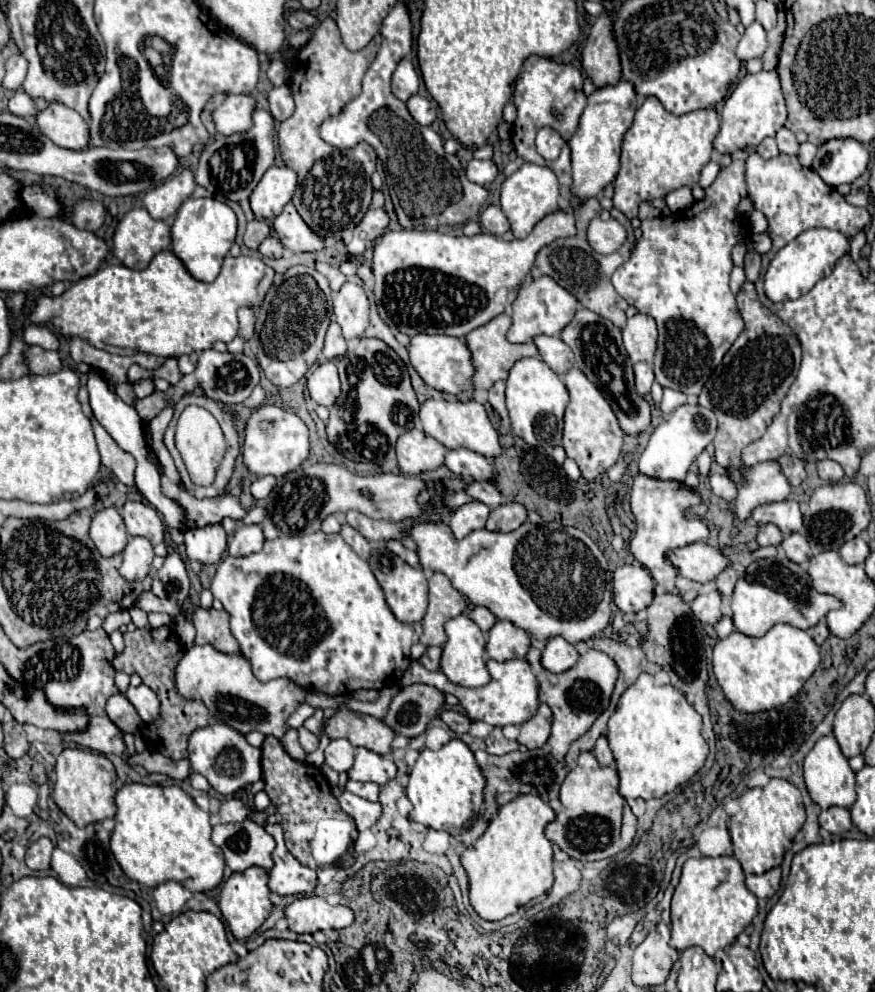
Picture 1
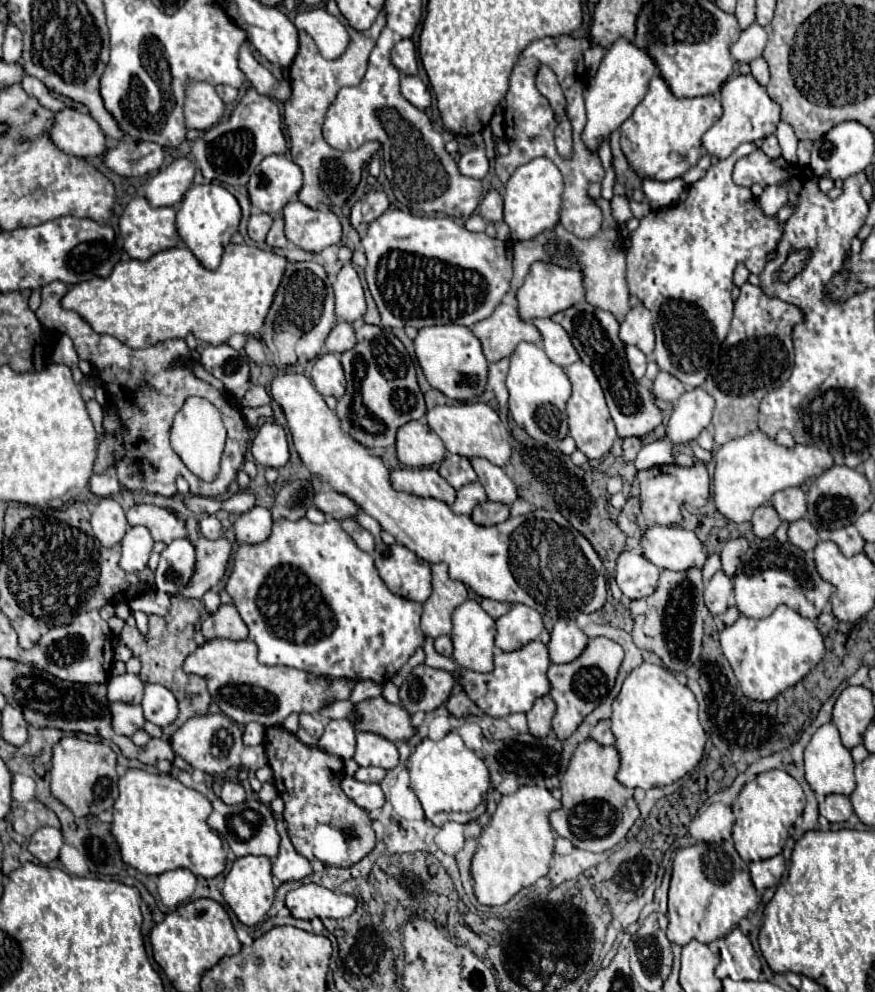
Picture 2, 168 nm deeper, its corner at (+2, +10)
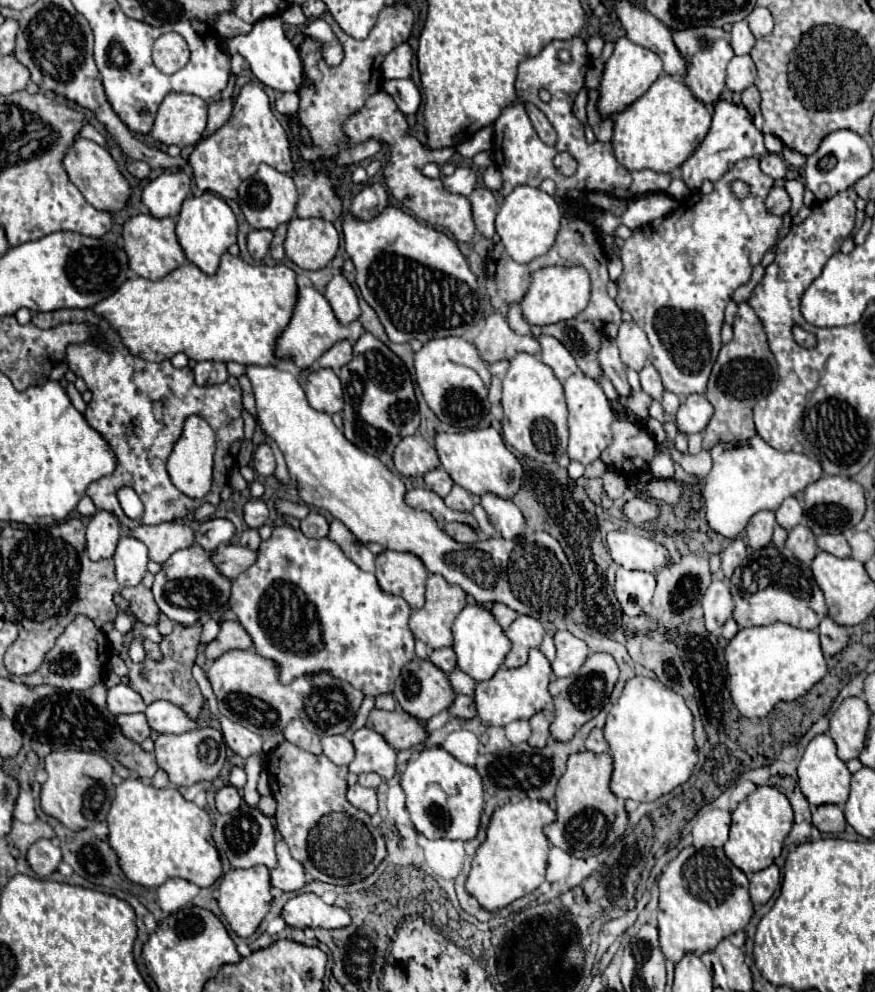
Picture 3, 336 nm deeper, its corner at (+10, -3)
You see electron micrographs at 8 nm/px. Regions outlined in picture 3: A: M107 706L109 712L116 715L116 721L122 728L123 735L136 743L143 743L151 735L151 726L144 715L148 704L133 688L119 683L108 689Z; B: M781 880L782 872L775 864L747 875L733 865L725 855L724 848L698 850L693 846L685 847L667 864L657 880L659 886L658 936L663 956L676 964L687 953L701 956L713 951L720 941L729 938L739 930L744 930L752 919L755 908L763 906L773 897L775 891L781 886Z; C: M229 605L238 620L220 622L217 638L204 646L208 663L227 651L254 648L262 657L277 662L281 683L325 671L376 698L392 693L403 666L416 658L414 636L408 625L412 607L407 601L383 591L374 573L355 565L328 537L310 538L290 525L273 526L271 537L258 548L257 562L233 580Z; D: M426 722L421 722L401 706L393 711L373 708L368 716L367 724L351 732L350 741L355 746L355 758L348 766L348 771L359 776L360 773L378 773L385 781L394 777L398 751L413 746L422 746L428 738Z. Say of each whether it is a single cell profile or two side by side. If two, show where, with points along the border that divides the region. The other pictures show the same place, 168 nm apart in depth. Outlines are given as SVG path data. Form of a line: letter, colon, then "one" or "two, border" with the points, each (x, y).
A: two, border (143, 712), (122, 713), (116, 716)
B: two, border (749, 875), (747, 878), (749, 882), (747, 890), (750, 901), (756, 907)
C: two, border (238, 619), (250, 636), (252, 647)
D: two, border (364, 725), (376, 730), (397, 752)

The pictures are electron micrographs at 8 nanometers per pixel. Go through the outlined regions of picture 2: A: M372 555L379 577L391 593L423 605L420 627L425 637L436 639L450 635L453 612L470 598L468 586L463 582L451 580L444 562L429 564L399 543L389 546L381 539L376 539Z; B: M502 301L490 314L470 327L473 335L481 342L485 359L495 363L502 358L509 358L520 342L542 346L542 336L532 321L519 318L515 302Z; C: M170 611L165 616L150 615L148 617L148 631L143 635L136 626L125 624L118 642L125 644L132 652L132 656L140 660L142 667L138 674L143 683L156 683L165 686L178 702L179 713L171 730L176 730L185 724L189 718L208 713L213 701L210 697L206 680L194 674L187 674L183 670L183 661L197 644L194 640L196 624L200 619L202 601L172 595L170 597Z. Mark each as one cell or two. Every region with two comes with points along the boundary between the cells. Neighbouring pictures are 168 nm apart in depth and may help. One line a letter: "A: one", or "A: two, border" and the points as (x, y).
A: two, border (430, 564), (431, 592), (423, 602), (423, 605)
B: one
C: one

